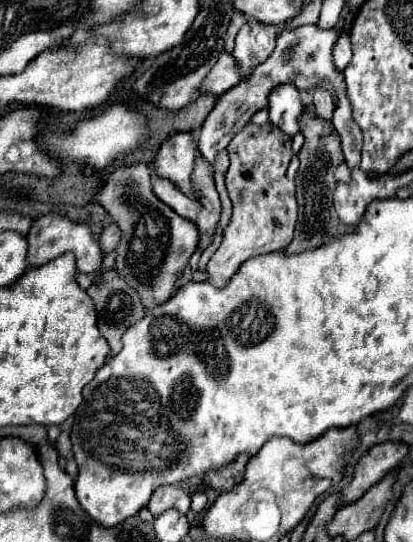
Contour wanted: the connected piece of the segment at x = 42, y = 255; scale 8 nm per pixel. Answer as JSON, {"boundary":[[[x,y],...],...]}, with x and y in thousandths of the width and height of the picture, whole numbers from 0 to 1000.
{"boundary":[[[111,393],[111,397],[97,397],[77,408],[73,415],[73,426],[63,434],[63,445],[68,445],[68,485],[92,493],[92,489],[111,489],[116,482],[136,478],[140,470],[169,463],[179,467],[184,474],[184,493],[194,504],[223,504],[223,500],[237,500],[242,489],[247,489],[247,463],[242,463],[242,452],[232,448],[228,434],[218,430],[218,423],[199,411],[174,411],[169,404],[150,400],[150,397],[136,397],[136,393]]]}

